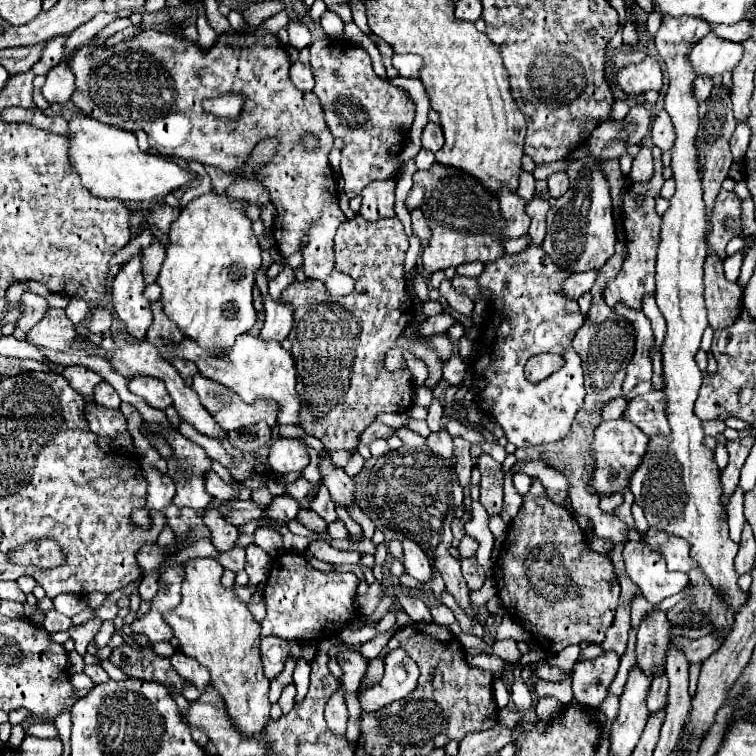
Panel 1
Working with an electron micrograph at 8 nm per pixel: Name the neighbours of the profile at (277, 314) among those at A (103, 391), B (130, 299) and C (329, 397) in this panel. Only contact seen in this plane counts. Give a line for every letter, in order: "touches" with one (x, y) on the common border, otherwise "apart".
A: apart
B: apart
C: touches (292, 314)

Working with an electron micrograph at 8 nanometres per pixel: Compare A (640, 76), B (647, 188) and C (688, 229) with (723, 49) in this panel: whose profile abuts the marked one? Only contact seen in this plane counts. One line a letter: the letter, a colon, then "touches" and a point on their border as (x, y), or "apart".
A: apart
B: apart
C: touches (691, 50)

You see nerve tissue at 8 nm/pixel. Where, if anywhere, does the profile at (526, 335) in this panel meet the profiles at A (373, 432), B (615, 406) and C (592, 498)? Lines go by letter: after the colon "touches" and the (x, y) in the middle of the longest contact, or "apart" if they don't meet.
A: apart
B: apart
C: touches (583, 398)

